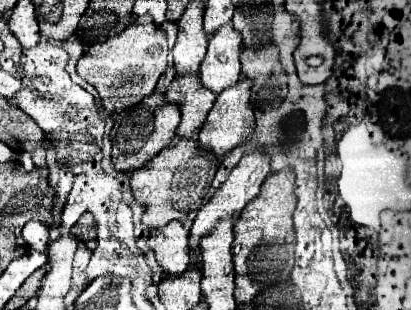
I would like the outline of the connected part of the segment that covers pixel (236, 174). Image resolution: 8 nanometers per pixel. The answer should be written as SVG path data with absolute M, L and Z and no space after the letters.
M254 150L254 152L244 154L242 160L236 164L236 168L230 172L228 180L214 192L214 196L210 198L210 202L204 204L204 206L198 210L198 216L196 216L194 226L192 226L192 230L190 230L190 248L194 250L194 248L198 246L198 242L200 242L200 238L202 238L210 228L214 228L220 218L224 218L224 216L238 216L238 214L244 210L244 206L246 206L252 198L258 196L260 186L262 186L262 182L264 182L264 178L266 178L268 174L270 174L270 156L268 156L266 152Z

